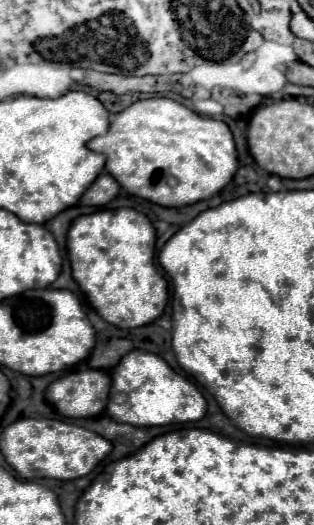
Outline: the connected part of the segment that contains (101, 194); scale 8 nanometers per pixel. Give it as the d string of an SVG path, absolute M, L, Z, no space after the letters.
M100 173L100 177L96 177L96 181L84 191L84 197L80 197L80 205L104 207L116 197L118 191L120 185L114 181L114 177L108 173Z

